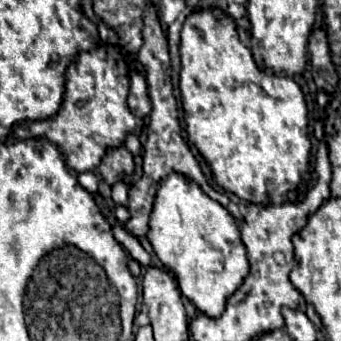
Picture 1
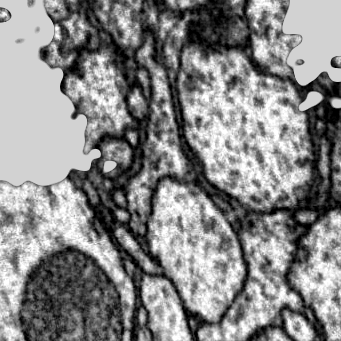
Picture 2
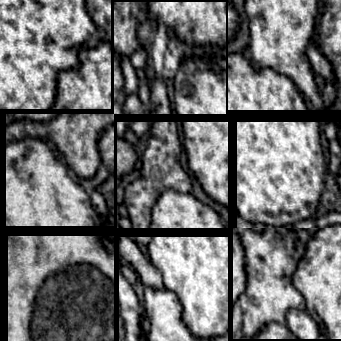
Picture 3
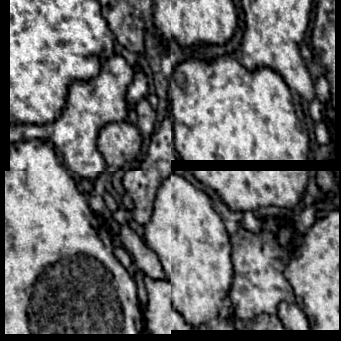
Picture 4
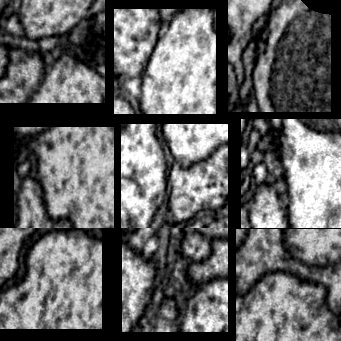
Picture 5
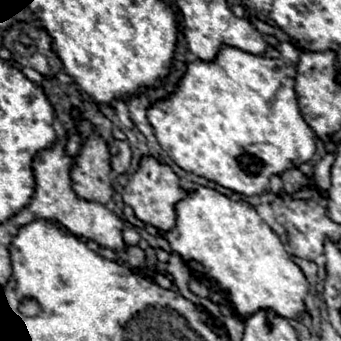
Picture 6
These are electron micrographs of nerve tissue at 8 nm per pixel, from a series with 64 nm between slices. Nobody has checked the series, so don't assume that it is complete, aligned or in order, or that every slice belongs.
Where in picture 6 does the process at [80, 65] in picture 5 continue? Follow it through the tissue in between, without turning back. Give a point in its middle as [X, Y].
[235, 119]

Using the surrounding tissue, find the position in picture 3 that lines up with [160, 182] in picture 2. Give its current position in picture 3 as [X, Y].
[163, 190]

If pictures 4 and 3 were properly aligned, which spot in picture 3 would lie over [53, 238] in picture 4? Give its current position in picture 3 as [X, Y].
[57, 254]

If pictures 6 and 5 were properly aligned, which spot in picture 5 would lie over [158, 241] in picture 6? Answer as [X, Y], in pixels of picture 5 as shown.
[248, 146]

